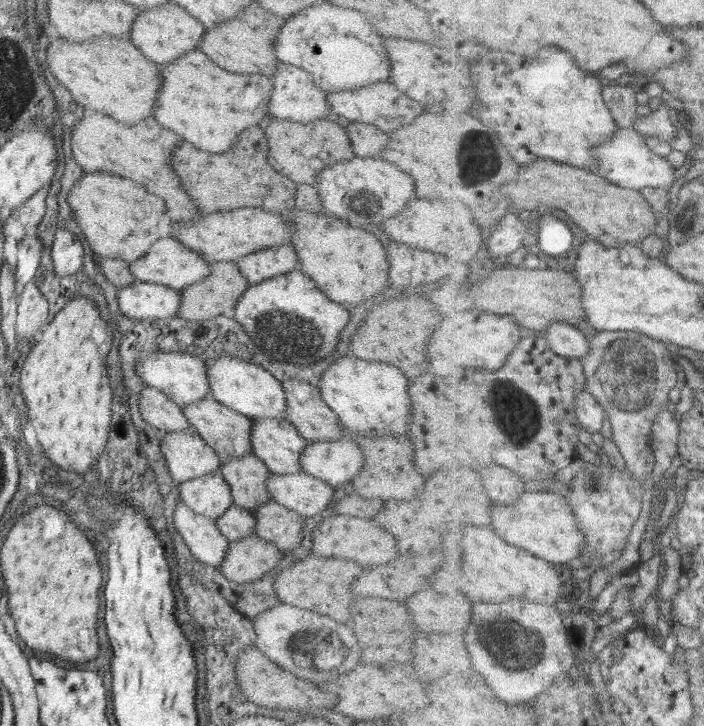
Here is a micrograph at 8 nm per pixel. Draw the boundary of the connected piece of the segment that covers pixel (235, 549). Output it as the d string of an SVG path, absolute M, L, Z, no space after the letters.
M253 533L240 540L231 541L220 568L232 582L246 583L247 581L256 581L264 578L268 572L272 572L278 566L283 556L288 555L281 551L273 542Z

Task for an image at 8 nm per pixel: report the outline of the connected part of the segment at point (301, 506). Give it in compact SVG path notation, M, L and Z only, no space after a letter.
M302 471L271 473L266 481L266 490L272 500L305 518L324 512L334 496L334 487Z

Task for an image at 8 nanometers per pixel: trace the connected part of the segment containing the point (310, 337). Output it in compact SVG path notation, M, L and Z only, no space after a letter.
M301 270L272 276L258 284L249 285L246 292L238 299L234 312L230 315L244 326L244 330L250 334L254 344L258 344L262 350L268 352L271 358L286 363L301 364L304 367L327 359L334 352L340 332L346 328L346 324L350 320L348 310L344 310L340 304L332 302L326 293L318 288L315 280Z

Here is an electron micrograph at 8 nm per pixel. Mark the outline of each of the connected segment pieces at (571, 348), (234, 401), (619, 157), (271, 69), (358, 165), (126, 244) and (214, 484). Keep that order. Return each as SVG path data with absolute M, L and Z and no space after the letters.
M555 322L550 328L544 330L541 335L550 342L550 348L563 356L584 359L593 352L590 339L582 332L580 326Z
M221 356L206 365L210 396L220 404L250 419L282 419L286 411L286 397L281 383L263 367L232 356Z
M621 127L611 140L594 149L601 162L596 172L626 188L642 190L646 187L656 187L672 190L672 186L678 182L676 166L667 157L656 153L648 144L647 137L636 127Z
M253 3L246 7L238 17L231 18L213 28L207 28L198 48L207 54L220 68L228 72L251 74L257 77L272 76L278 70L279 58L274 52L274 43L286 18L264 10Z
M355 156L352 160L341 160L317 174L317 186L322 206L334 212L336 217L347 218L353 224L368 226L381 224L382 220L396 216L406 208L414 196L414 180L400 172L386 159Z
M85 172L84 179L70 191L67 198L96 257L110 257L127 263L144 256L159 239L173 232L165 200L143 185L104 172Z
M219 472L180 483L181 500L194 513L218 519L232 506L232 491Z

